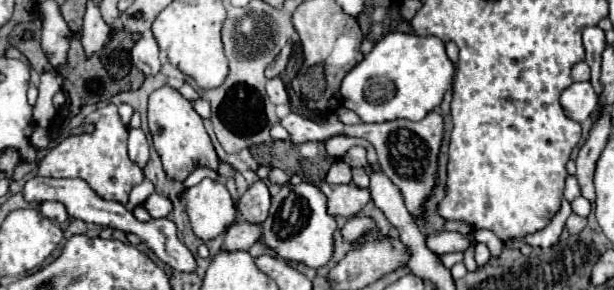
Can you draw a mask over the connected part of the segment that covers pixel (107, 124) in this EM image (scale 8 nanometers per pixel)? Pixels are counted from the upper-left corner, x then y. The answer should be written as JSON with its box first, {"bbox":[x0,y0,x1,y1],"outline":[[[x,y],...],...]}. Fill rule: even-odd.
{"bbox":[38,104,144,204],"outline":[[[108,104],[108,106],[92,112],[86,118],[86,122],[92,122],[94,130],[64,138],[38,164],[38,174],[40,176],[50,176],[50,178],[56,178],[56,176],[80,176],[104,200],[116,200],[116,202],[126,204],[130,190],[144,180],[142,170],[126,154],[128,128],[122,124],[122,120],[118,116],[118,108],[114,104]]]}

